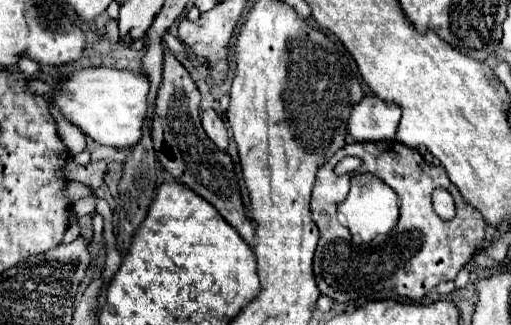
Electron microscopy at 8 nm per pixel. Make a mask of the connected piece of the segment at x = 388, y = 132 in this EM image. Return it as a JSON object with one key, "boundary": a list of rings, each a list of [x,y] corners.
{"boundary":[[[363,97],[351,111],[349,133],[357,141],[385,141],[395,139],[401,119],[401,107],[379,97]]]}

